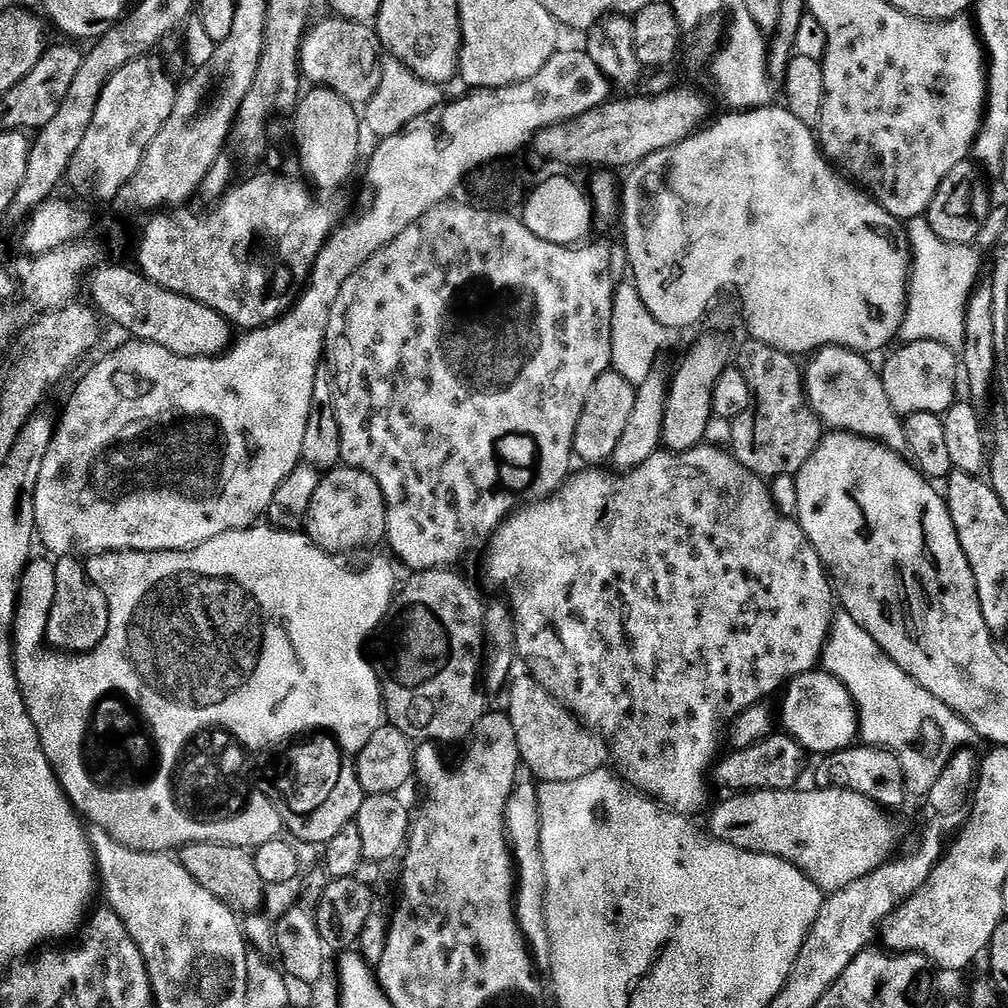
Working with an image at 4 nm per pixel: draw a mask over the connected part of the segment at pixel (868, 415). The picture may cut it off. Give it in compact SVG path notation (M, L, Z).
M821 348L811 357L812 360L803 369L804 395L808 399L808 405L814 415L822 419L825 429L836 434L859 436L860 439L871 441L891 450L906 449L906 434L904 433L904 421L890 406L890 398L886 394L886 386L881 373L872 369L872 364L867 355L851 352L849 348Z

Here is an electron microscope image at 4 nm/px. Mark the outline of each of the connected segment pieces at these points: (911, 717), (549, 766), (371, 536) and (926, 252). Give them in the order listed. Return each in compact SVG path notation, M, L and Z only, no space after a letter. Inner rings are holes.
M884 652L876 656L876 676L880 676L880 684L872 680L872 688L876 688L876 696L868 696L868 692L860 692L860 700L857 704L864 704L864 709L858 713L858 732L868 732L868 737L863 741L865 745L886 748L896 755L902 766L907 795L923 799L934 788L938 778L942 778L942 770L946 770L946 766L952 761L952 755L973 743L971 740L974 740L974 733L971 726L953 708L934 698L930 690L926 690L917 680L910 678L910 674L901 670Z
M531 674L523 675L511 681L506 706L517 735L523 767L544 784L574 782L574 778L586 778L586 774L605 767L610 753L604 737L581 724Z
M336 466L325 471L320 478L320 485L314 490L314 498L308 507L306 535L312 543L329 554L341 554L347 548L368 548L387 537L387 503L378 482L360 469Z
M916 216L905 223L906 240L910 251L908 300L904 320L898 333L899 341L949 341L948 331L959 333L962 315L978 281L982 264L976 248L962 244L946 243L938 238L929 226L927 217Z

